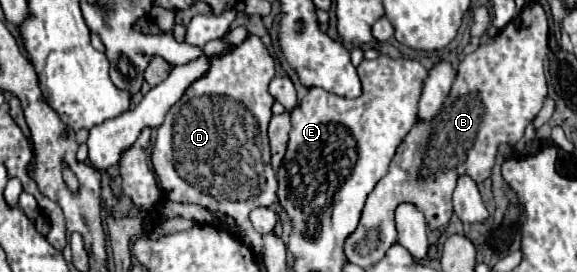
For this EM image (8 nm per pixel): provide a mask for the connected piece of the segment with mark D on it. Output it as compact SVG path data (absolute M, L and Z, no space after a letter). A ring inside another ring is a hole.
M257 35L247 37L227 55L213 57L211 73L195 81L195 85L191 85L191 89L187 89L187 93L169 109L165 121L155 133L155 143L151 149L153 171L165 197L175 203L195 203L211 209L213 213L233 217L243 233L243 243L257 255L263 253L263 241L247 221L247 213L255 207L269 207L277 203L277 177L271 169L271 153L267 141L267 123L273 115L271 105L275 103L267 87L273 77L275 59Z

